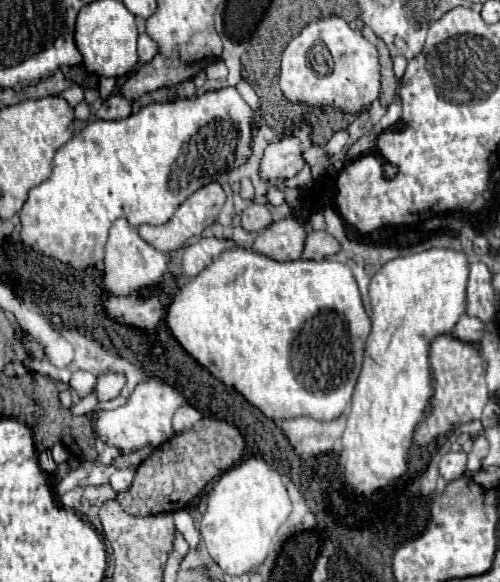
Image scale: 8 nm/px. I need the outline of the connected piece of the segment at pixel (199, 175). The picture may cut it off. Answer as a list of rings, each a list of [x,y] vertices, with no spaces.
[[[234,87],[208,91],[208,93],[194,97],[194,99],[176,99],[172,103],[152,103],[152,105],[142,107],[136,115],[130,115],[130,117],[120,119],[120,121],[92,121],[78,135],[74,135],[66,145],[62,145],[56,151],[54,161],[52,161],[50,179],[28,191],[28,199],[20,209],[20,245],[24,251],[36,251],[36,253],[54,257],[54,259],[58,259],[58,261],[62,261],[78,271],[84,271],[86,267],[94,267],[98,261],[104,259],[104,245],[108,239],[108,229],[116,219],[124,217],[124,219],[128,219],[128,223],[132,227],[138,227],[142,223],[148,223],[148,225],[166,223],[188,195],[192,195],[200,187],[216,181],[224,171],[238,169],[250,155],[250,141],[252,141],[252,109],[246,105],[246,101],[240,97],[240,93]]]

